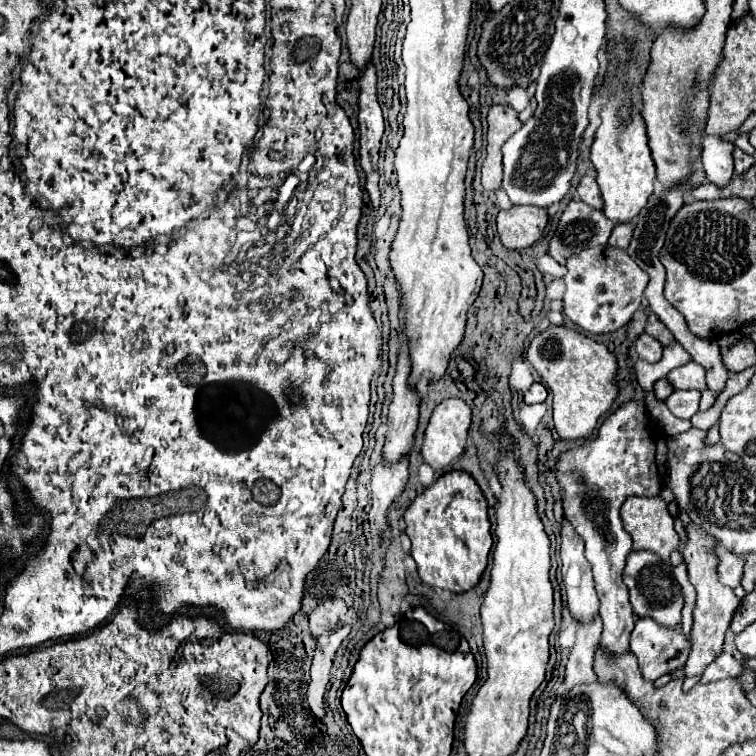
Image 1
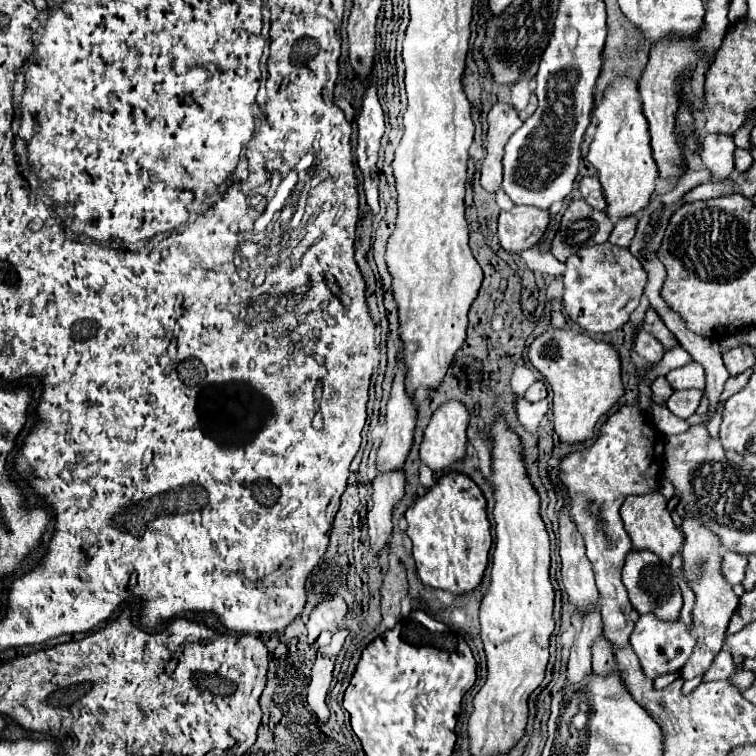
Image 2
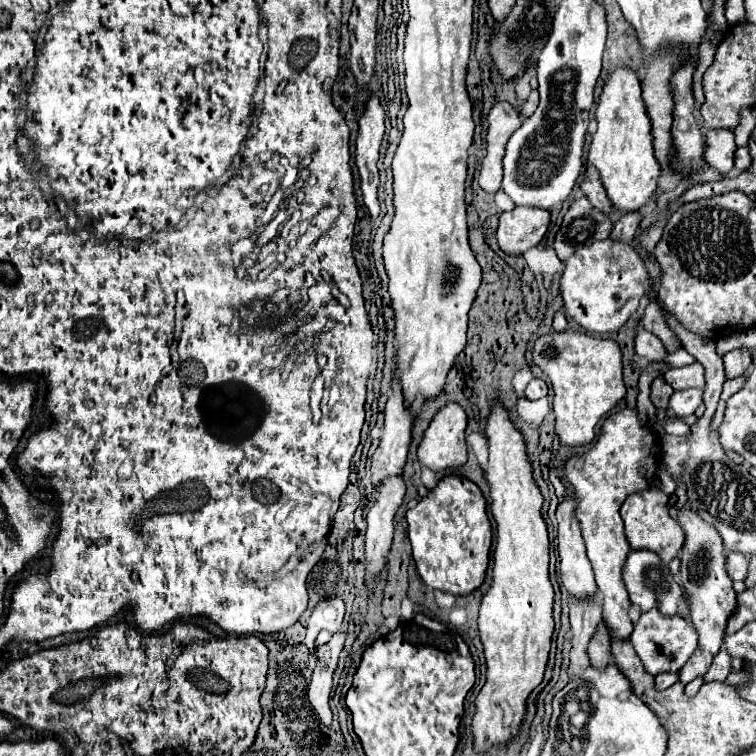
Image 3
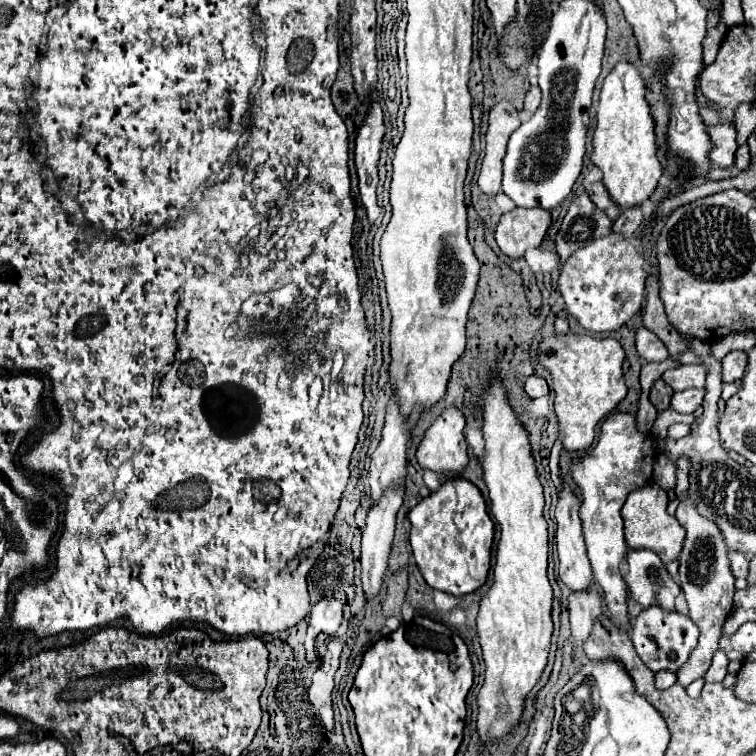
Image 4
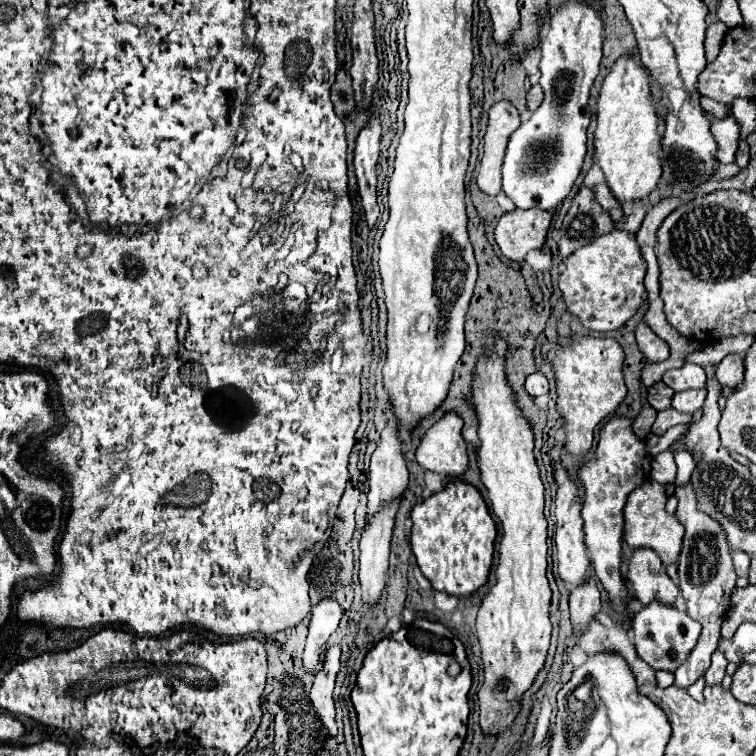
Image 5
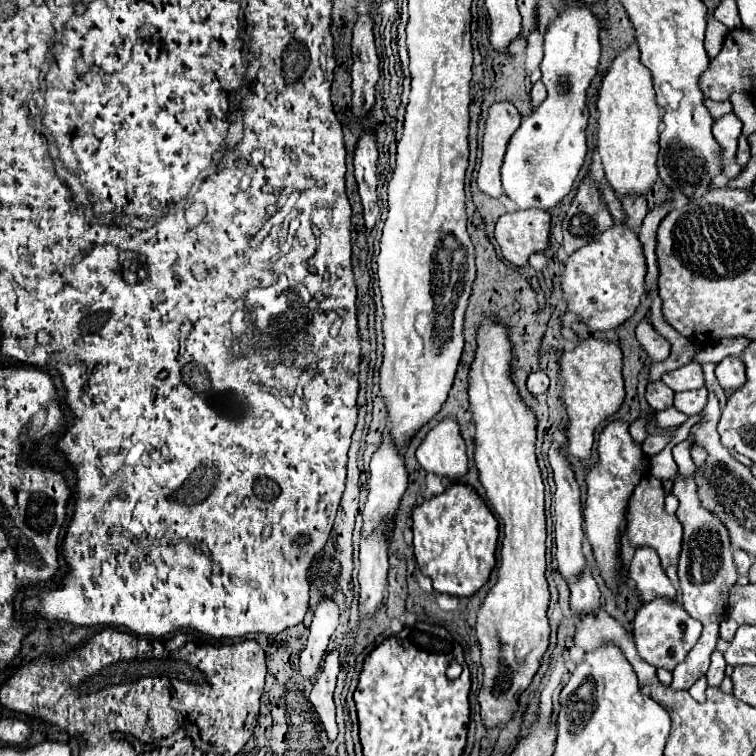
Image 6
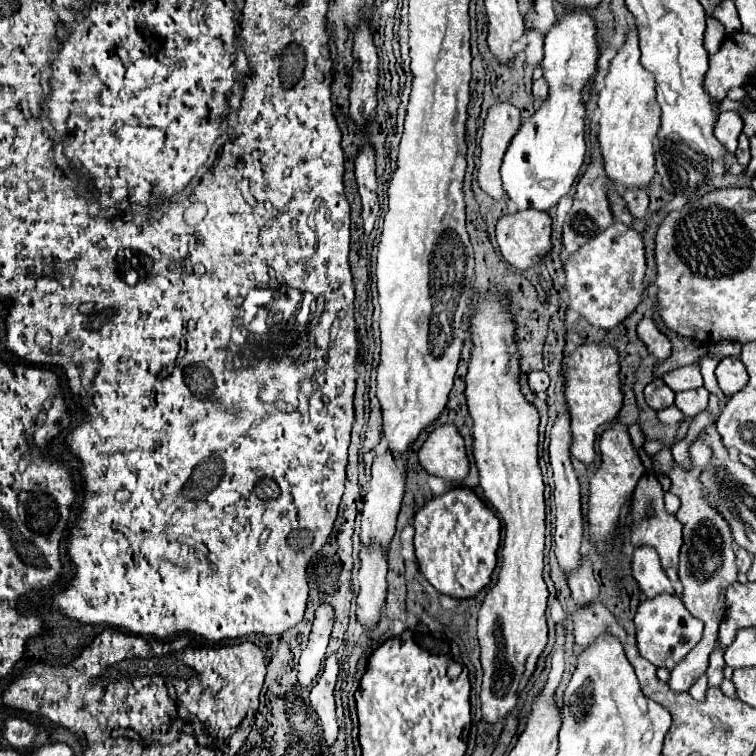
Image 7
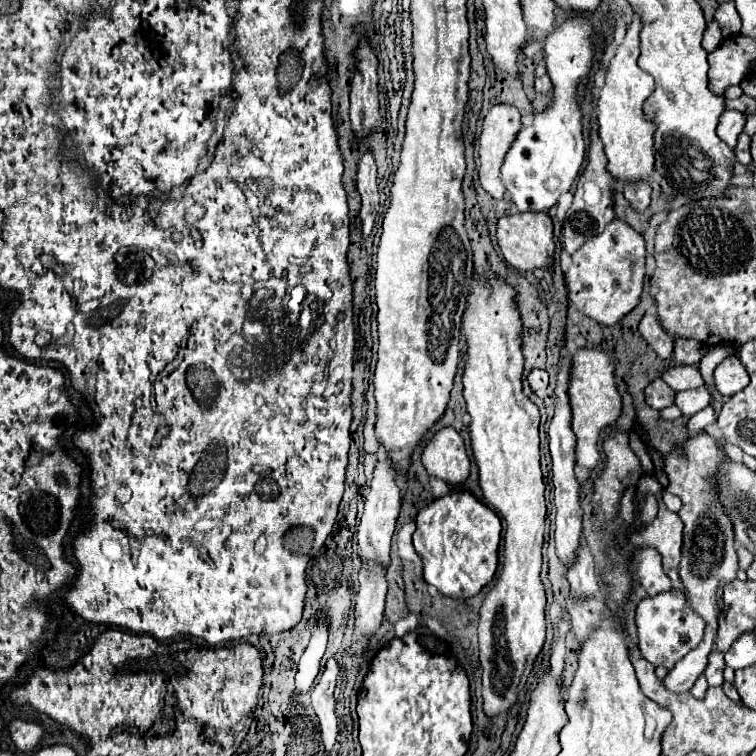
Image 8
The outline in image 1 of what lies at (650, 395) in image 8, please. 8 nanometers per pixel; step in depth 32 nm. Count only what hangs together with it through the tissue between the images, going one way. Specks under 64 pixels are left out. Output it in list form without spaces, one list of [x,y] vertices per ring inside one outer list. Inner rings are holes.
[[[660,378],[660,380],[654,382],[654,394],[656,394],[658,400],[666,400],[672,392],[674,392],[674,388],[668,384],[666,378]]]

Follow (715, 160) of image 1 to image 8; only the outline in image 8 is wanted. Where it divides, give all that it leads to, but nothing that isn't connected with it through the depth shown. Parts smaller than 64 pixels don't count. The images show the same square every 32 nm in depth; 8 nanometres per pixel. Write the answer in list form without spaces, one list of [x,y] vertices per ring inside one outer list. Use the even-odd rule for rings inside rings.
[[[726,110],[724,116],[720,116],[718,136],[720,136],[730,148],[736,148],[736,138],[738,138],[738,134],[744,130],[744,124],[746,124],[746,114],[744,114],[744,112]]]

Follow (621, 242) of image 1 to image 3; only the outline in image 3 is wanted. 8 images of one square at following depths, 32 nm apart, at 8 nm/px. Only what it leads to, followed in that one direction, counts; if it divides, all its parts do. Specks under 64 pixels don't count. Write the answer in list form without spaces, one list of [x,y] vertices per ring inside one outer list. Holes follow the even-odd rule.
[[[624,212],[618,222],[614,224],[614,230],[612,230],[612,238],[614,240],[624,240],[624,242],[630,242],[638,230],[638,224],[640,224],[640,212]]]

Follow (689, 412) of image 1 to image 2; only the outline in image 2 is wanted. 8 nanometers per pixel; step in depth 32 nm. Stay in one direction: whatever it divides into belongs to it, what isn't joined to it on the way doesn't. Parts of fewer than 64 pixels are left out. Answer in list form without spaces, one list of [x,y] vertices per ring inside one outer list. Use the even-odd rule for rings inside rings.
[[[678,390],[668,400],[668,410],[678,418],[688,418],[696,412],[702,400],[702,390]]]

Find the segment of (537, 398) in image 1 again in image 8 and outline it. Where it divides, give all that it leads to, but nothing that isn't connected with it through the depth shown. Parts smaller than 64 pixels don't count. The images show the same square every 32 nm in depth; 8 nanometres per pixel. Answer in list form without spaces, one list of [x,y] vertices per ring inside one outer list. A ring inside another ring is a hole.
[[[532,370],[528,374],[528,382],[536,394],[544,394],[548,388],[548,372],[546,370]]]

